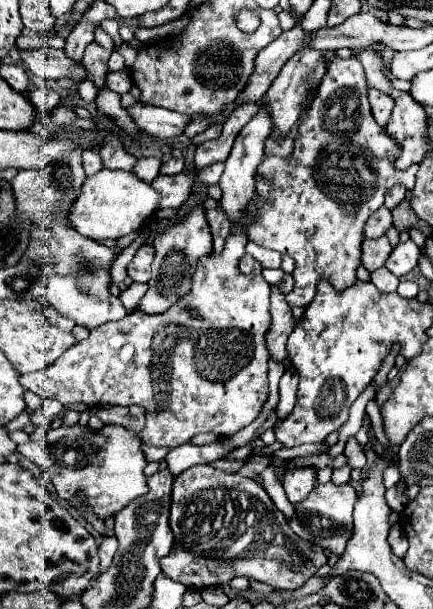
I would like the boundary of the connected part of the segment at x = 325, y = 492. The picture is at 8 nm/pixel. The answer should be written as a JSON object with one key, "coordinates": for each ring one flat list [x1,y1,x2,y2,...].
{"coordinates":[[325,483,317,485,307,499,301,503,295,503,295,517,289,519,289,527,305,541,319,545,327,551,333,551,335,555,341,555,345,551,345,543,353,531,353,505,357,501,357,491,345,483,345,485,335,485,335,483]]}

